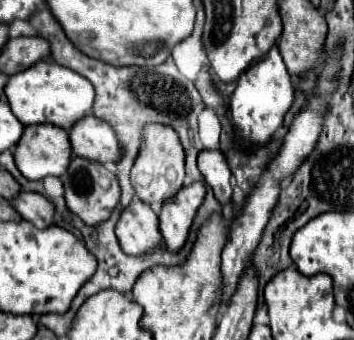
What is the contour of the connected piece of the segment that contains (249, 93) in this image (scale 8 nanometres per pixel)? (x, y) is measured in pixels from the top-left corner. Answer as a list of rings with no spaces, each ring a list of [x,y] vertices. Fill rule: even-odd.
[[[277,46],[271,48],[267,56],[251,64],[237,80],[237,88],[229,98],[229,110],[231,110],[231,122],[233,122],[233,136],[235,136],[235,150],[241,154],[251,154],[255,146],[265,146],[275,130],[283,126],[285,114],[289,112],[293,104],[293,82],[291,76],[283,64],[283,58],[279,56]]]

